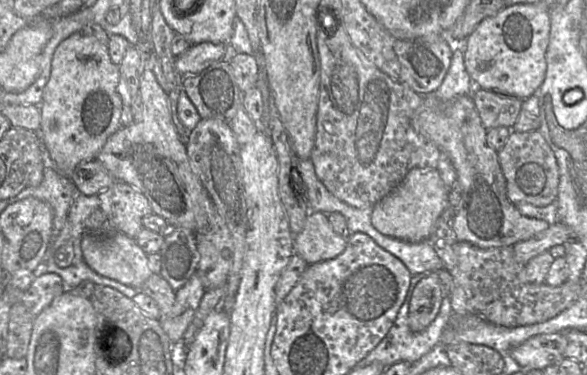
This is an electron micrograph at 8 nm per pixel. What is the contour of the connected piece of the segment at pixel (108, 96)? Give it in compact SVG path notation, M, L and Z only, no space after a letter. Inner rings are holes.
M76 32L60 42L55 49L50 77L44 87L39 106L39 134L47 151L47 158L62 176L70 178L80 163L96 159L109 136L120 128L123 104L117 91L118 82L119 68L110 59L107 44L95 37Z

